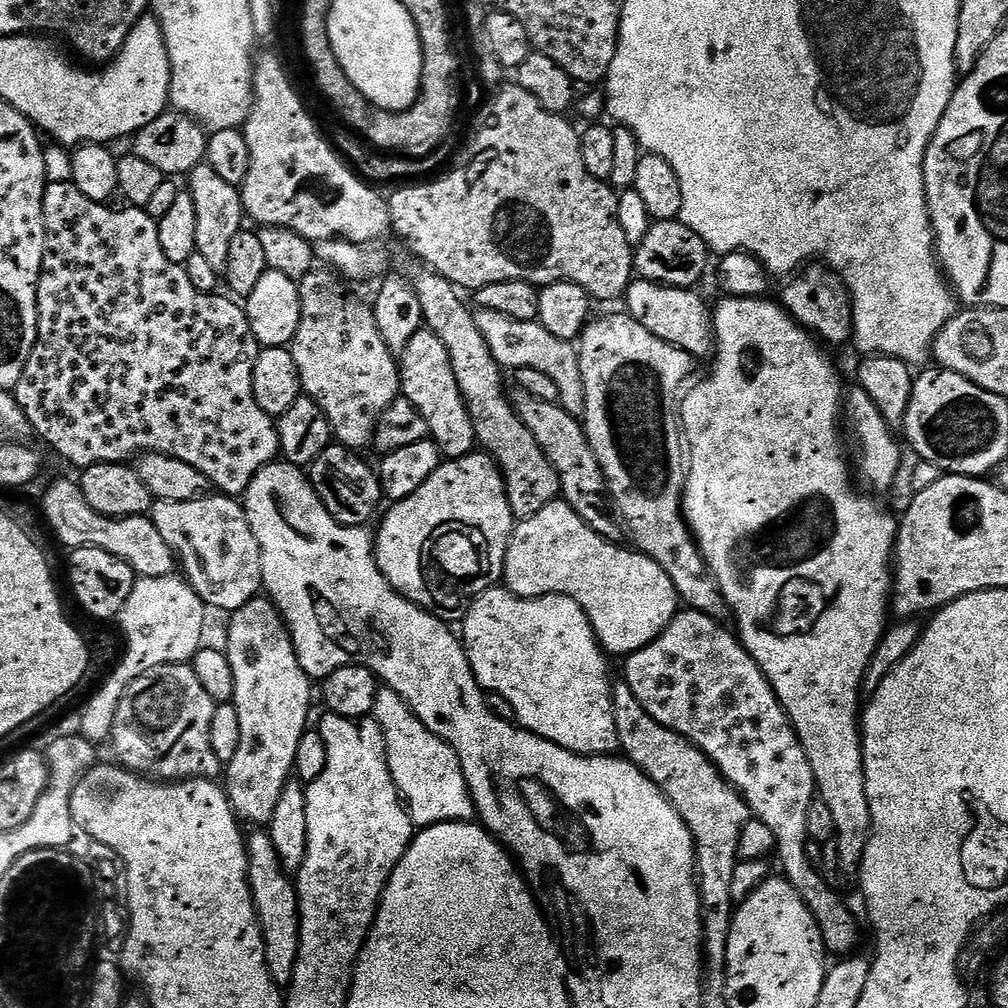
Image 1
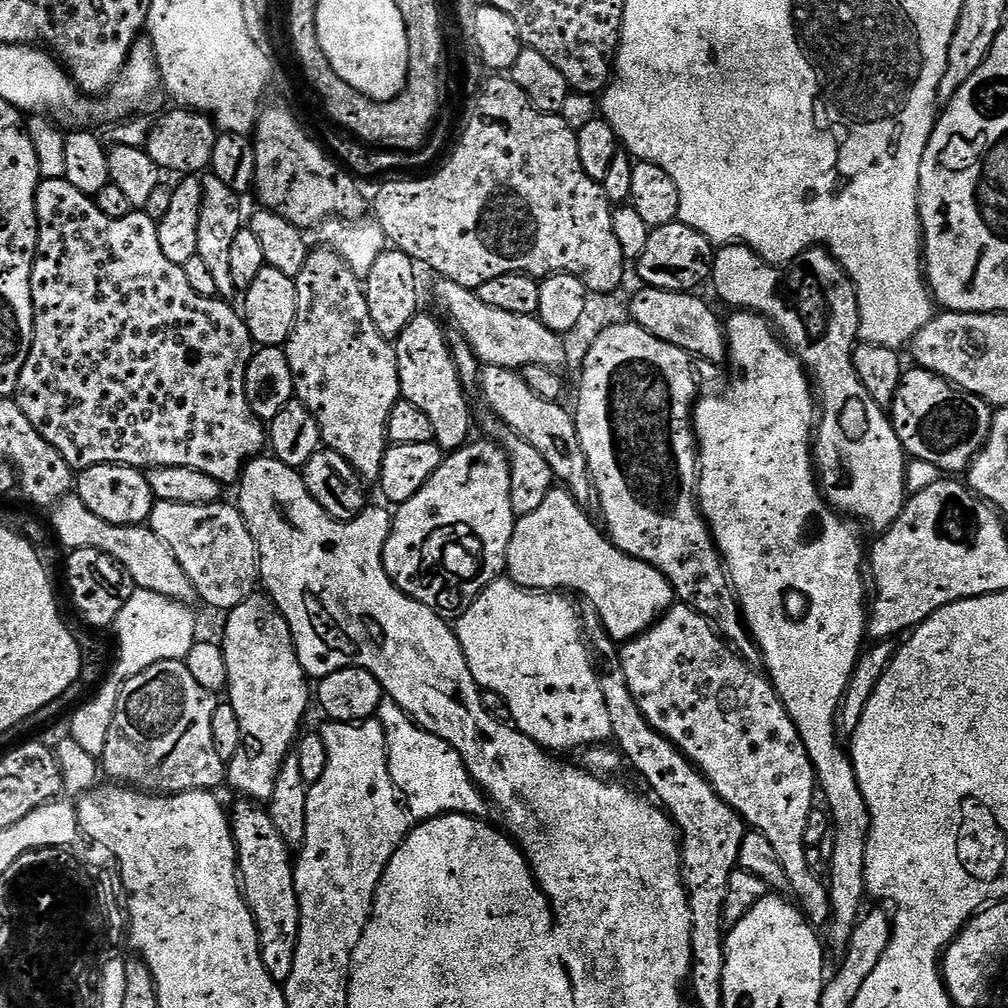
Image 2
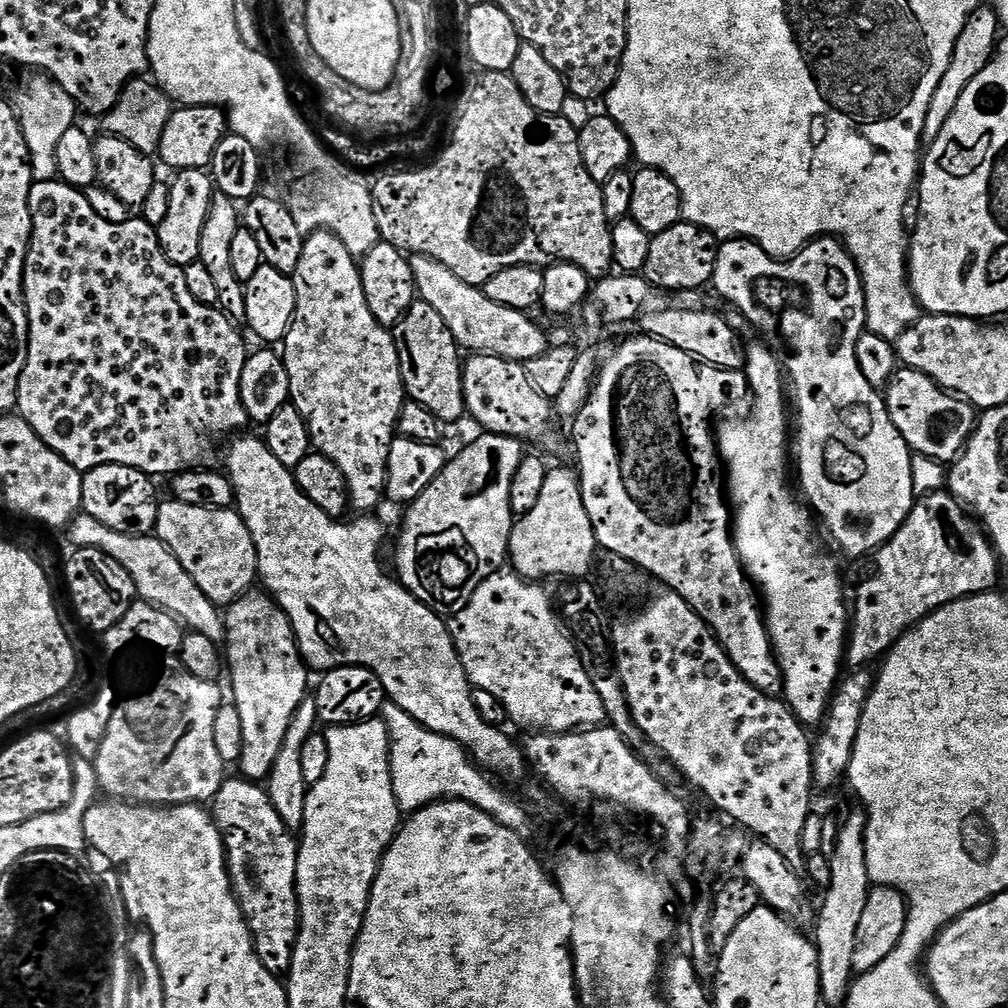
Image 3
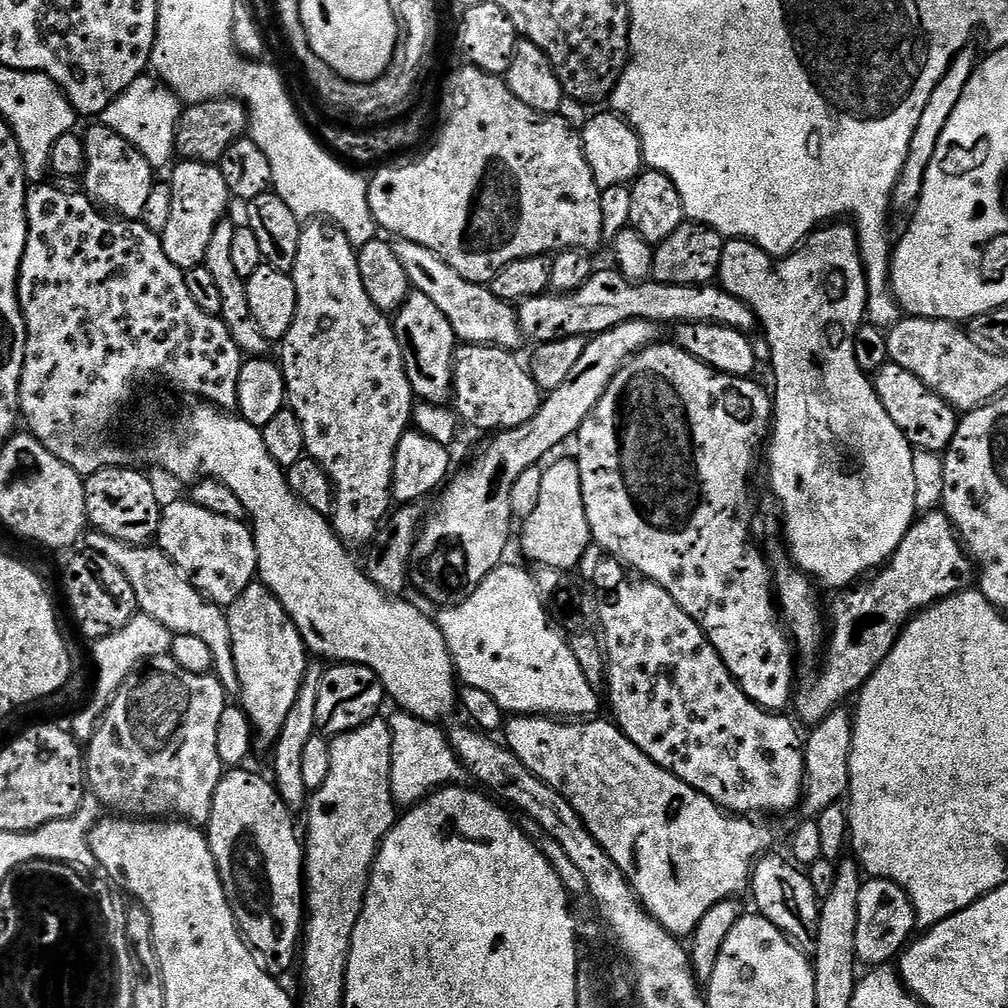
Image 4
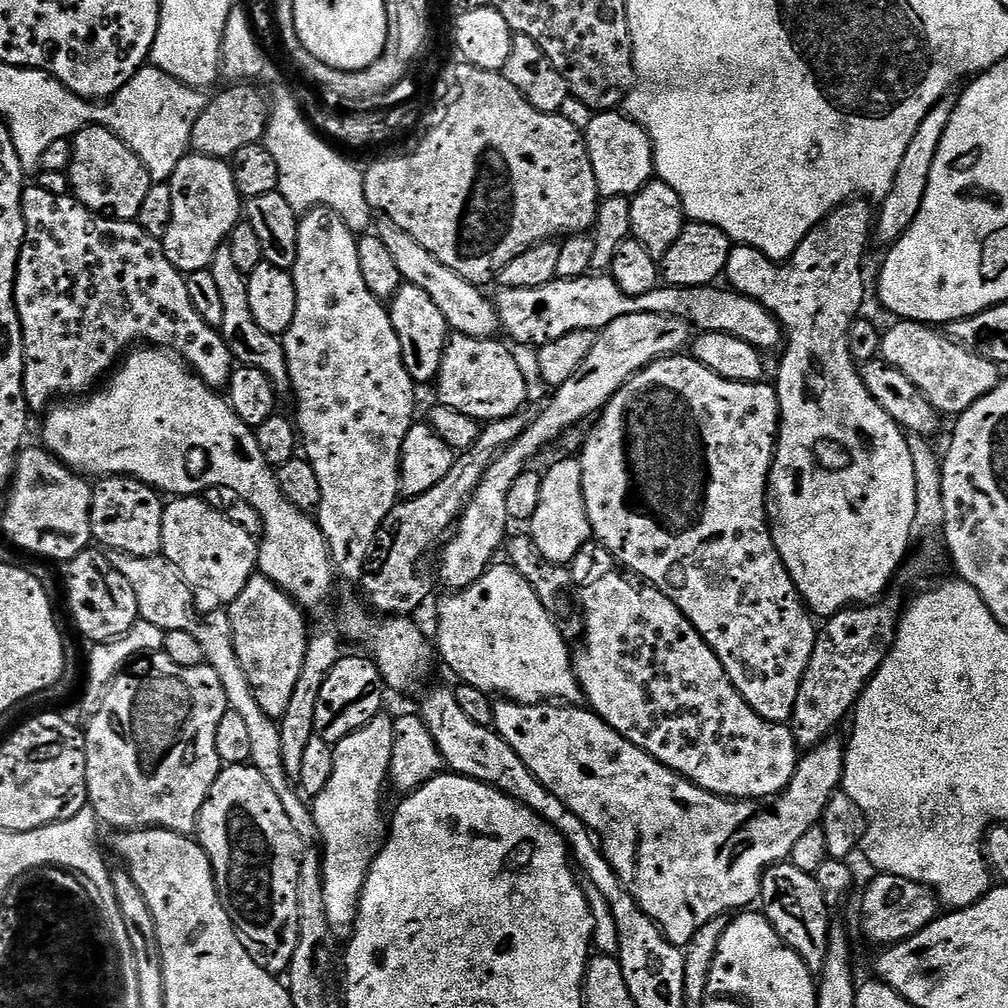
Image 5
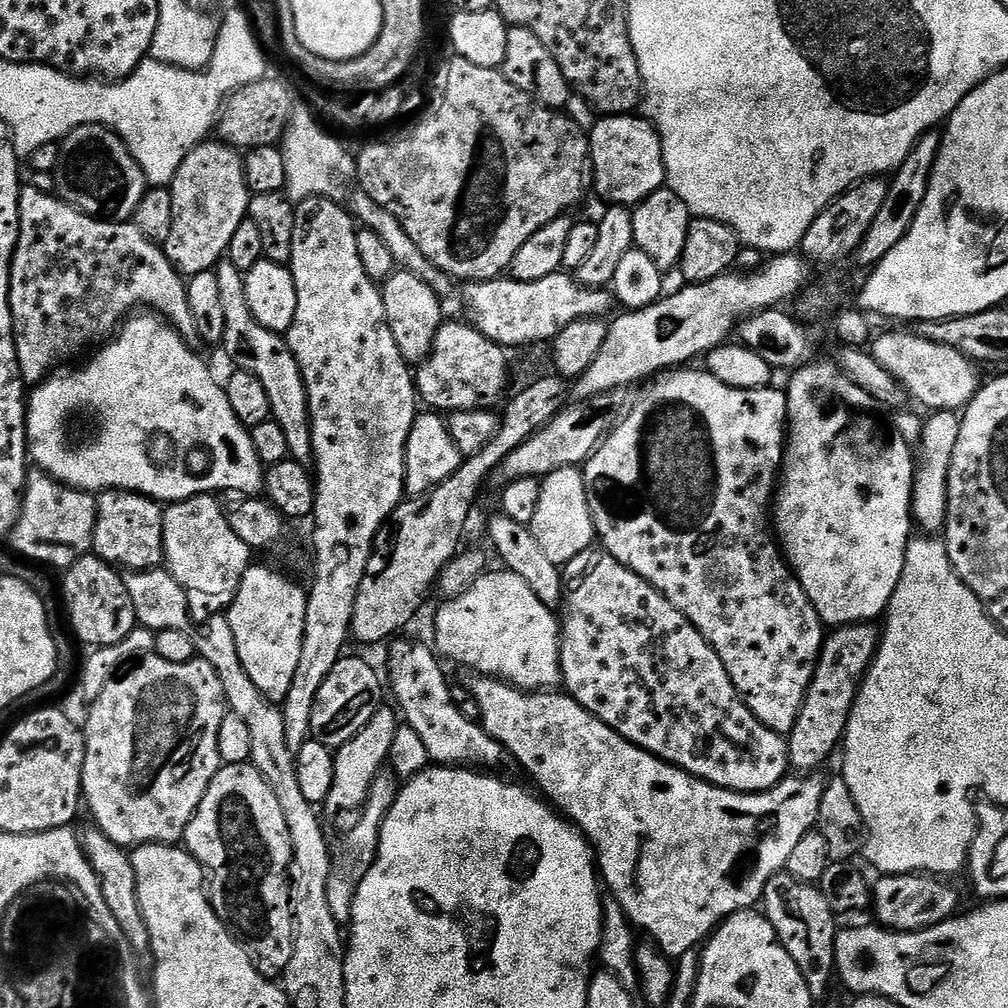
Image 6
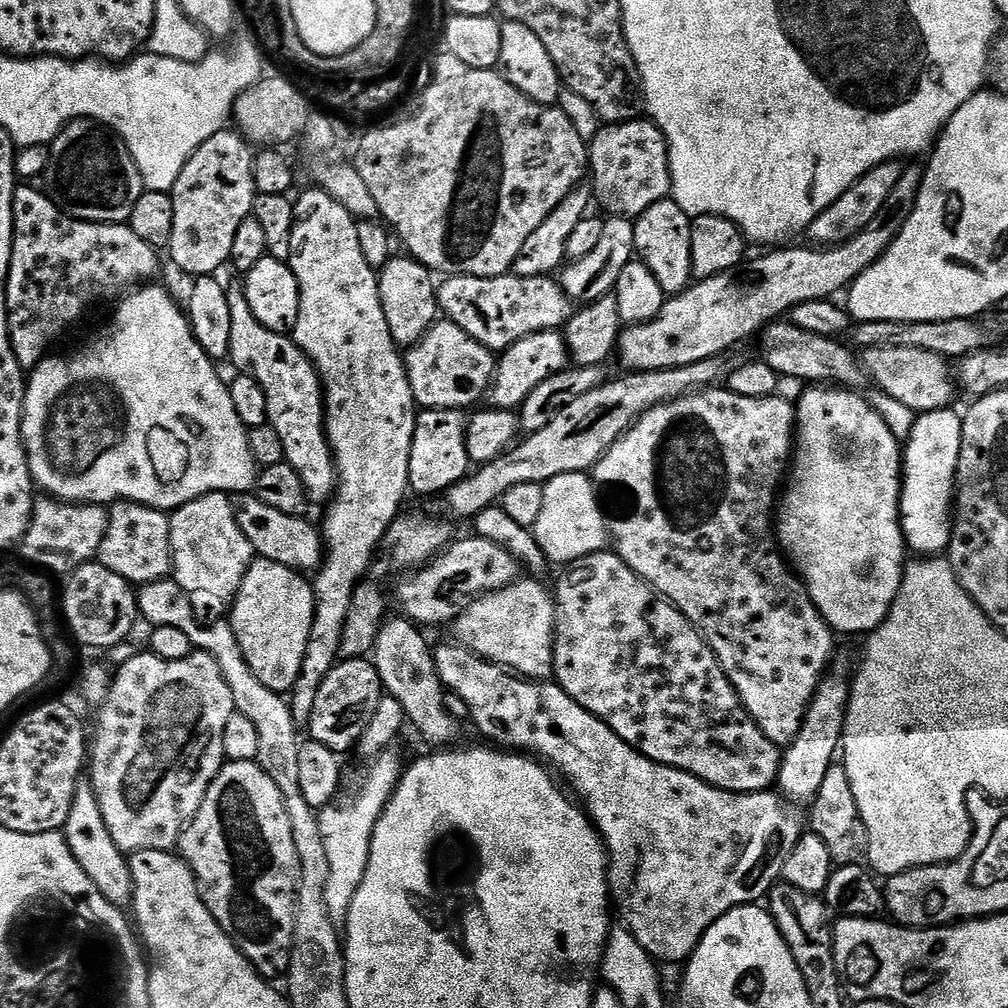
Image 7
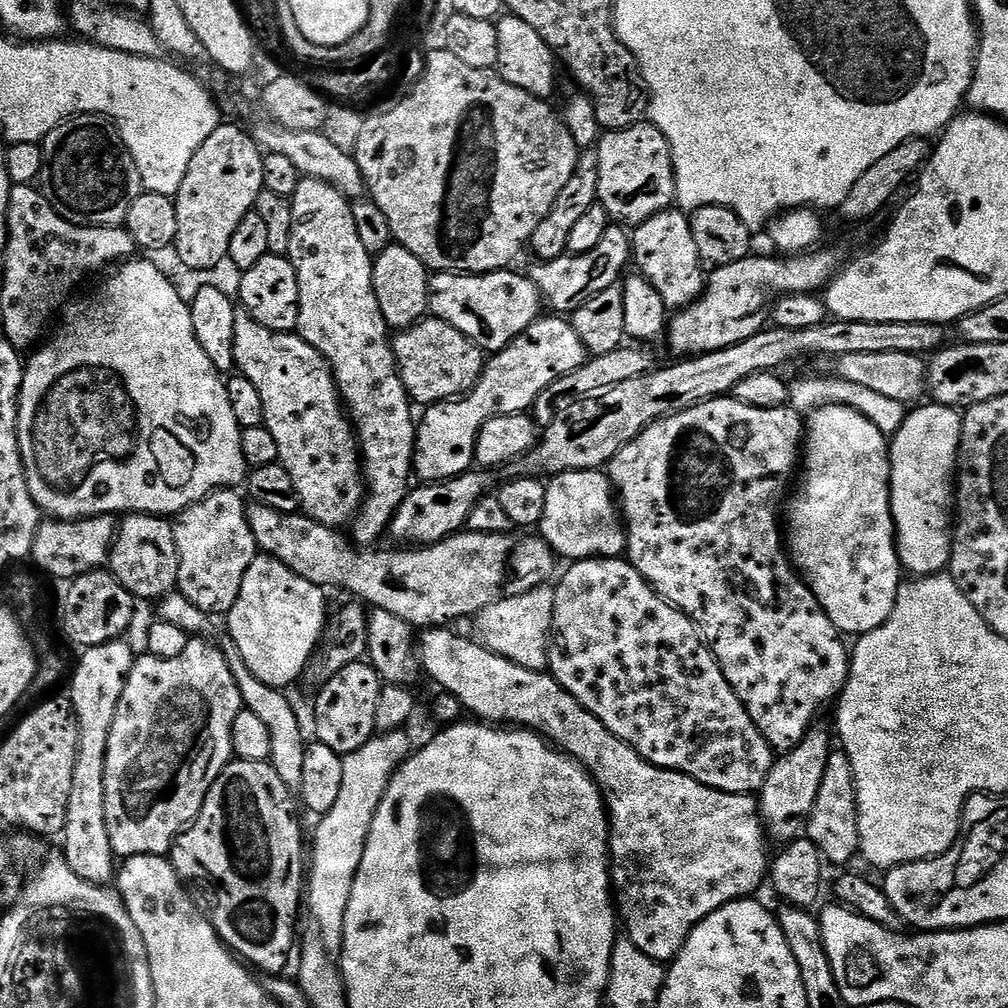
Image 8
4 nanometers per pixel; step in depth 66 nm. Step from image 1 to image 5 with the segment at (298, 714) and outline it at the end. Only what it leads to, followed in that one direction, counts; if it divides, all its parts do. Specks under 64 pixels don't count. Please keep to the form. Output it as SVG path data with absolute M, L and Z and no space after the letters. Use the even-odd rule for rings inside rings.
M259 574L246 582L246 590L242 590L242 594L232 600L227 613L234 634L234 650L238 654L238 662L242 662L242 670L246 670L254 698L271 720L279 721L286 714L286 706L290 706L290 697L294 695L294 686L298 686L298 674L302 674L302 662L306 658L310 631L304 625L305 613L292 597Z

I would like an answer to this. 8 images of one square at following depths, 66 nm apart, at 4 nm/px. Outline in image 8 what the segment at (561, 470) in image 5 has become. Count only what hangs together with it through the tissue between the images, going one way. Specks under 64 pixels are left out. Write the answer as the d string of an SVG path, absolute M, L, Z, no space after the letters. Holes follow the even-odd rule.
M603 471L562 472L546 484L546 510L538 525L539 535L565 561L620 558L628 546L626 529L614 499L612 481Z

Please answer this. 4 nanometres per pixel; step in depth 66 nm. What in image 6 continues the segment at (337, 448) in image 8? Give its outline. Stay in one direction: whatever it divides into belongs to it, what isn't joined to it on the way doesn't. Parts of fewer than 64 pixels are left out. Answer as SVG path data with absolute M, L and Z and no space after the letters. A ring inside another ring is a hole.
M225 258L216 265L214 271L218 278L222 311L226 317L222 349L224 348L225 354L236 363L235 367L239 371L254 374L254 378L262 382L266 395L270 398L272 419L278 422L278 426L282 426L286 434L289 457L301 462L311 461L312 427L308 421L308 395L300 367L287 339L279 332L266 330L266 326L256 321L246 302L245 273L240 272L238 266L234 266Z

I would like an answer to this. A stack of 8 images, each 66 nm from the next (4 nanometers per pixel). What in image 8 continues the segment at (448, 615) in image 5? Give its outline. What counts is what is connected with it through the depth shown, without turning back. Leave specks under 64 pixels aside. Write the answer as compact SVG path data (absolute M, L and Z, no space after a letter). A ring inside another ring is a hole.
M541 586L532 592L518 594L514 598L504 598L484 608L474 620L480 627L479 643L498 654L502 658L510 658L510 662L518 662L518 666L526 666L526 670L545 671L548 668L548 637L552 630L554 614L554 591L551 587Z

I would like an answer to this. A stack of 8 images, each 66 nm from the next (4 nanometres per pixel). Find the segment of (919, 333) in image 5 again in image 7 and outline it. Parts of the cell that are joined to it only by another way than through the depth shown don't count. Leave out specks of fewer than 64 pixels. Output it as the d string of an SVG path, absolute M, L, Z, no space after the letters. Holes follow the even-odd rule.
M906 346L866 348L862 352L862 363L871 383L877 389L896 398L915 414L933 412L953 403L949 361L938 354L930 354L930 350L910 350Z

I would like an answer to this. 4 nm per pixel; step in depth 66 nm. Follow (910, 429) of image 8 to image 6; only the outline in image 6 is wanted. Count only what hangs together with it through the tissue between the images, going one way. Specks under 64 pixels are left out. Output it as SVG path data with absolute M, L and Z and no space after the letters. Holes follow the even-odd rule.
M937 411L929 416L923 421L924 429L918 445L916 481L912 483L912 518L926 531L939 533L948 518L948 475L954 446L958 446L960 416L956 412Z

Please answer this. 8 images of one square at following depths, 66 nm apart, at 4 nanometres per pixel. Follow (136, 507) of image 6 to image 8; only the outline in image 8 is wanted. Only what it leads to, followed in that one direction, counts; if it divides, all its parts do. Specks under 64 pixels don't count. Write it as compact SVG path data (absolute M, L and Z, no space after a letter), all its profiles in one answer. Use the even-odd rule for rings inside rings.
M146 512L125 515L116 529L116 540L112 544L107 567L137 601L163 600L177 587L178 546L173 525L165 517L149 516Z

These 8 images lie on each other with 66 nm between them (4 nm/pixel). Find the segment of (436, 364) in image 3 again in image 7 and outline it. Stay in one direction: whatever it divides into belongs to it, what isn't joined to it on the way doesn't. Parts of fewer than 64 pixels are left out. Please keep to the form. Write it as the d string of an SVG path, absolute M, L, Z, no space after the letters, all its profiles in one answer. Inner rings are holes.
M407 254L393 255L388 265L379 269L382 314L386 314L386 326L401 349L407 350L426 335L438 320L438 284L433 273L424 264L419 264Z

